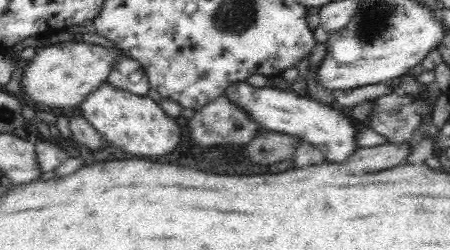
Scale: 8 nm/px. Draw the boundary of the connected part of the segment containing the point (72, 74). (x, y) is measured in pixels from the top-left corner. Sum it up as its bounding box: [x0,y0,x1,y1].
[18,41,123,111]

